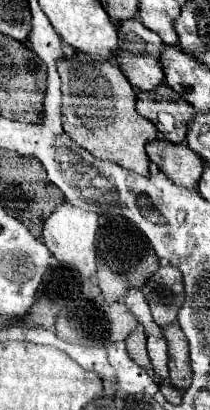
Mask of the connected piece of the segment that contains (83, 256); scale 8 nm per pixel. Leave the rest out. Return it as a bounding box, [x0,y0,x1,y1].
[44,203,98,277]

